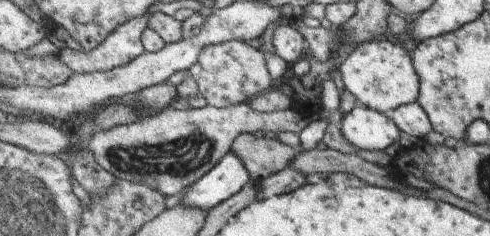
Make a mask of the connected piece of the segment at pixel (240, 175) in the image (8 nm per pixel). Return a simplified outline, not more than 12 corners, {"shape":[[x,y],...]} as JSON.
{"shape":[[230,151],[191,184],[181,204],[210,210],[251,181],[242,158]]}

